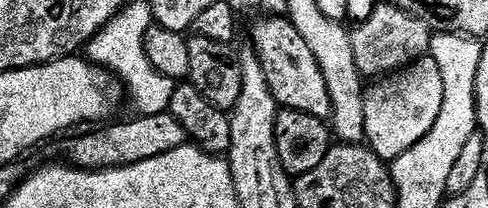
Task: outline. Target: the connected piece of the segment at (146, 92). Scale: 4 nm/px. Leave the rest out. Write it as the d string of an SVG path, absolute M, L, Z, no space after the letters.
M145 16L140 26L131 26L128 22L120 21L116 20L111 25L102 27L93 36L90 43L91 61L105 70L112 71L124 83L127 97L137 106L140 114L157 114L167 110L174 89L173 79L162 76L162 72L158 72L154 64L150 64L150 56L146 56L144 47L146 32L153 26L153 19Z

